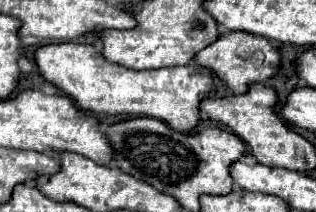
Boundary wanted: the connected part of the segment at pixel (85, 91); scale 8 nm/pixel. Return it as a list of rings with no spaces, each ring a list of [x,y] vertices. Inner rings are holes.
[[[60,42],[40,46],[36,50],[36,66],[40,74],[64,90],[82,110],[94,114],[128,114],[150,116],[166,122],[178,132],[192,134],[202,122],[200,102],[218,92],[220,80],[210,68],[202,68],[196,62],[186,66],[158,68],[158,70],[128,70],[114,62],[108,62],[96,46],[78,42]]]

